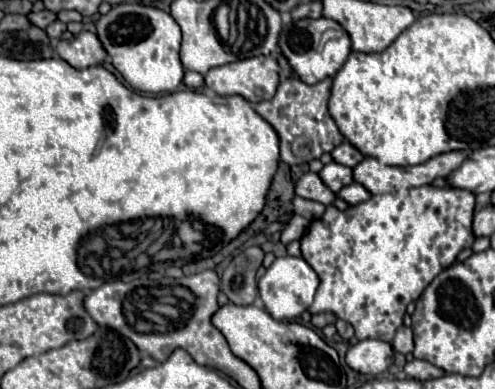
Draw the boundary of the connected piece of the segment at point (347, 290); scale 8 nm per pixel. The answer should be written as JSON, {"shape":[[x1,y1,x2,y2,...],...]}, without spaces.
{"shape":[[431,184,393,194,375,194,367,202,349,206,347,210,329,204,325,214,317,218,301,238,301,254,321,280,309,312,333,312,355,328,359,340,377,338,391,342,397,328,403,324,407,304,415,302,429,282,457,260,461,250,473,246,473,212,473,192,461,188,435,188]]}

